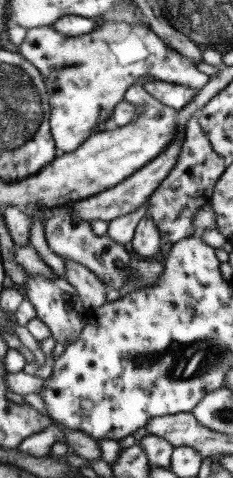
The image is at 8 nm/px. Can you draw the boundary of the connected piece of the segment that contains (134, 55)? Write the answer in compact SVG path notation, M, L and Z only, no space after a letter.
M103 22L82 36L64 36L51 26L27 29L26 36L18 46L19 53L31 62L43 76L51 111L49 126L56 150L74 152L90 136L99 130L99 124L111 119L114 107L123 101L124 93L141 76L154 76L153 81L179 84L188 88L201 89L211 77L198 71L195 62L169 47L147 24L124 22Z

